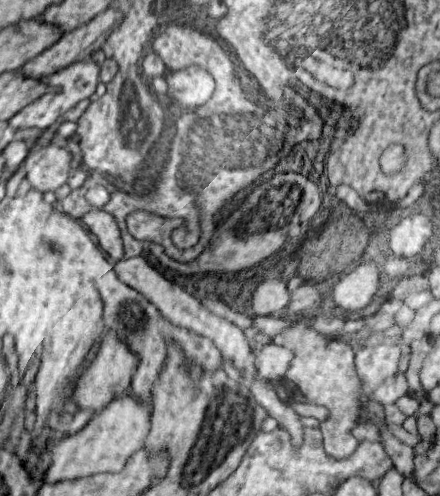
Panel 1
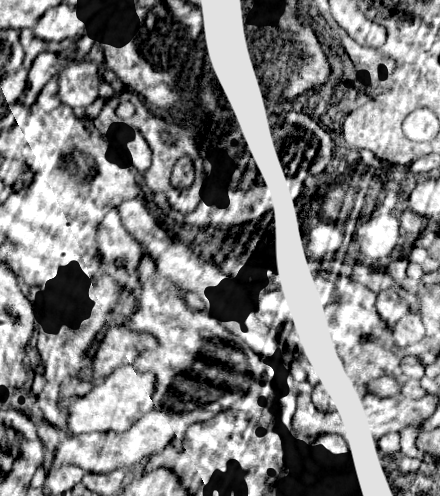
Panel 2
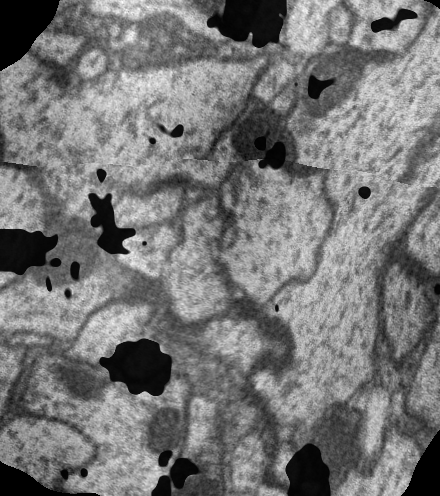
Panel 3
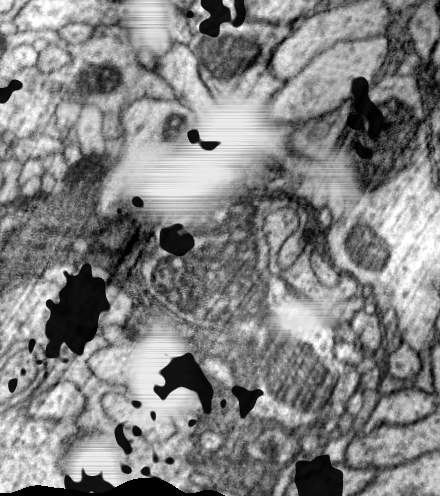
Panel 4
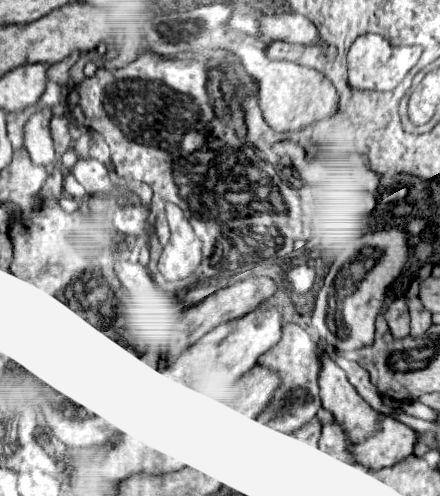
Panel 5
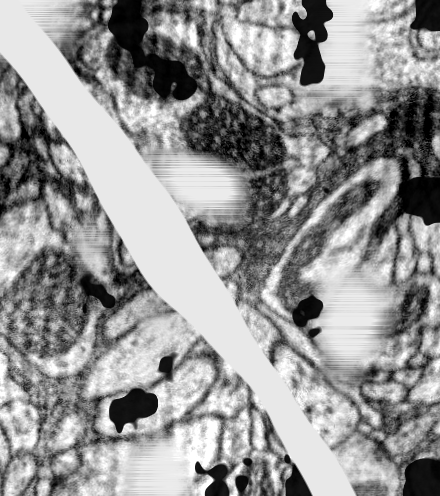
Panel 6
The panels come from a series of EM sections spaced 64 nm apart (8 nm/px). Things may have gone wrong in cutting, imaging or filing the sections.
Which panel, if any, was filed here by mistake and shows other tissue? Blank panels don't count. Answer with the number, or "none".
3

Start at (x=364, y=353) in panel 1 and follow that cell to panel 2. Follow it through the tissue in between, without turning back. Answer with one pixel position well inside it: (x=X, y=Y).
(x=391, y=306)

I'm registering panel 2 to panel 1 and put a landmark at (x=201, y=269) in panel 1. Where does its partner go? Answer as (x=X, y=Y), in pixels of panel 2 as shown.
(x=201, y=216)

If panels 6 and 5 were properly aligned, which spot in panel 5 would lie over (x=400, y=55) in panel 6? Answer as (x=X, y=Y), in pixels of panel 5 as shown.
(x=392, y=128)

